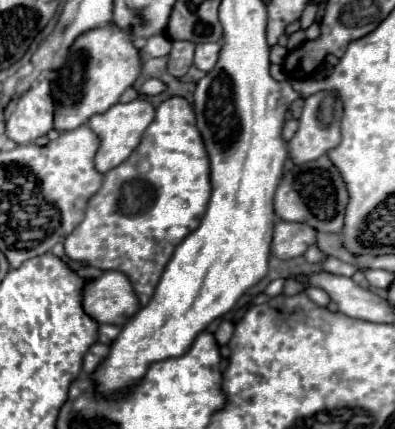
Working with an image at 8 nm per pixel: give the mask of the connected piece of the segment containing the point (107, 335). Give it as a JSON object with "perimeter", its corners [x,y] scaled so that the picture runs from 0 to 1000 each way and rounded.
{"perimeter":[[[253,758],[253,790],[248,795],[263,804],[278,804],[299,786],[299,776],[304,776],[299,758]]]}

